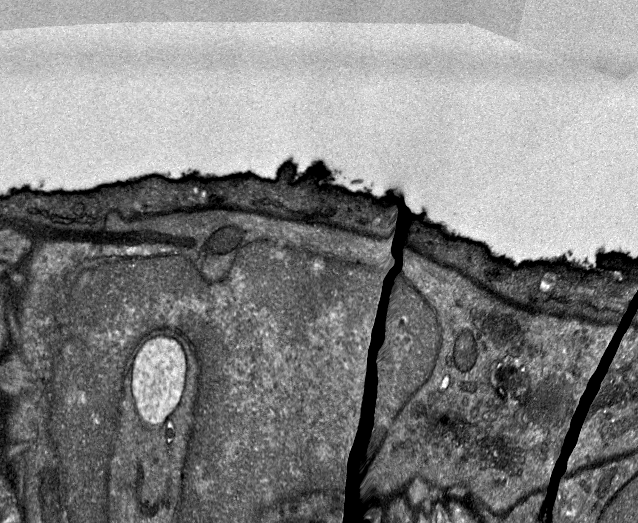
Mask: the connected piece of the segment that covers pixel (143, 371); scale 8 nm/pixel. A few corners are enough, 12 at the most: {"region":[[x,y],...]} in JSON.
{"region":[[175,339],[141,343],[130,374],[137,411],[160,426],[182,398]]}

